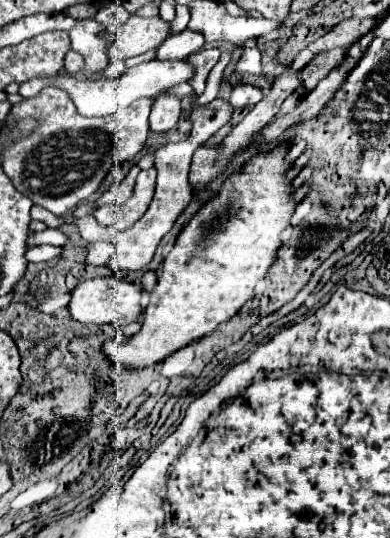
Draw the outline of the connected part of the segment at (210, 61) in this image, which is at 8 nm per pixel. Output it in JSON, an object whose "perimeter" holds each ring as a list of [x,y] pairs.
{"perimeter":[[[200,49],[200,51],[192,53],[190,57],[186,57],[186,61],[194,67],[194,75],[190,77],[188,83],[194,87],[196,95],[202,95],[202,91],[206,87],[208,73],[220,61],[220,49]]]}

